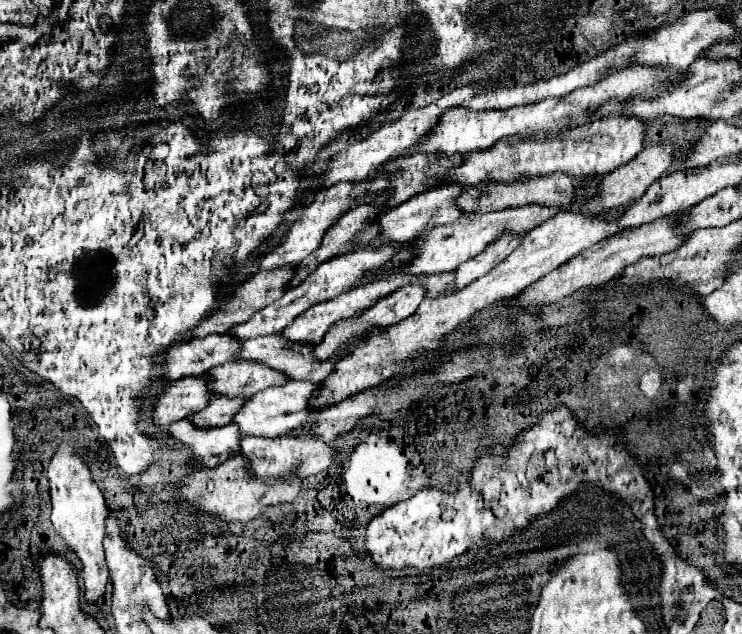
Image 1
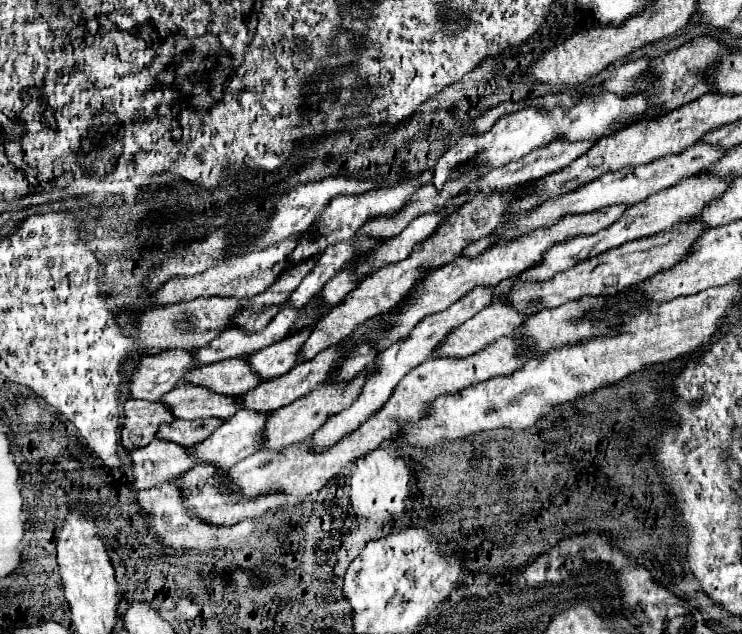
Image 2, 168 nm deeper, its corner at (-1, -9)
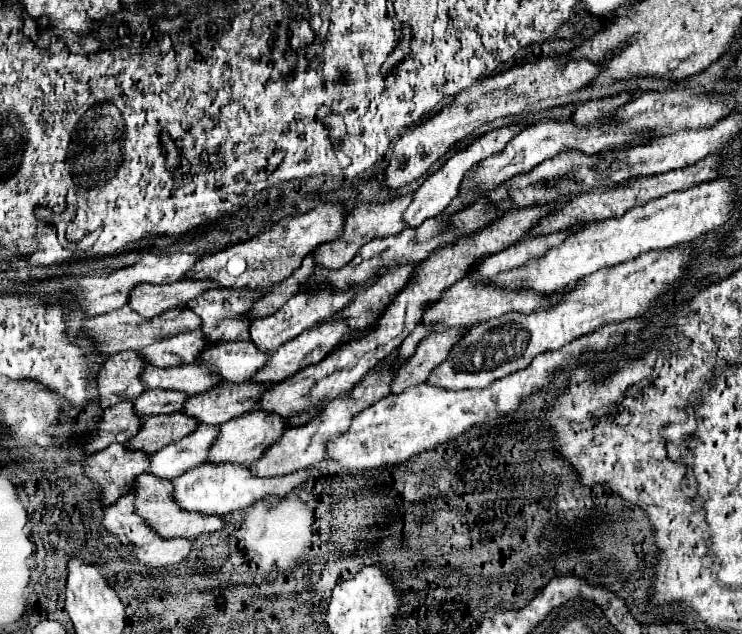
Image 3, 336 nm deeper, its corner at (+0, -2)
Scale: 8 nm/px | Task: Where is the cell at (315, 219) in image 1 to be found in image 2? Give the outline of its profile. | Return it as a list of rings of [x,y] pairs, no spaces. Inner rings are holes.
[[[285,240],[283,244],[275,244],[261,252],[251,252],[245,256],[223,260],[217,266],[209,268],[205,274],[187,276],[187,278],[171,278],[155,292],[155,298],[151,300],[151,304],[167,306],[167,304],[177,304],[177,302],[187,302],[199,296],[205,296],[205,298],[221,296],[221,298],[237,298],[237,300],[257,296],[259,292],[265,292],[279,278],[279,274],[287,268],[287,256],[291,248],[295,248],[295,242],[297,240]]]

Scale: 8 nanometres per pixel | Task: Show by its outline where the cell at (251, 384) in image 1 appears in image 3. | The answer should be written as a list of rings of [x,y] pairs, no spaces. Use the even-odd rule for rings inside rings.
[[[148,389],[134,401],[134,409],[138,415],[176,413],[182,411],[182,401],[186,401],[186,397],[186,393],[174,393],[168,389]]]

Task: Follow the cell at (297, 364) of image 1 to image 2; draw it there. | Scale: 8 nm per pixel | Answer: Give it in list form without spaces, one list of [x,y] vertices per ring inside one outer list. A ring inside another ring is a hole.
[[[231,358],[221,360],[219,364],[207,364],[207,366],[195,366],[185,372],[181,378],[185,384],[203,386],[223,396],[237,396],[239,392],[247,392],[261,384],[261,380],[255,380],[251,376],[251,368],[243,364],[243,358]]]

